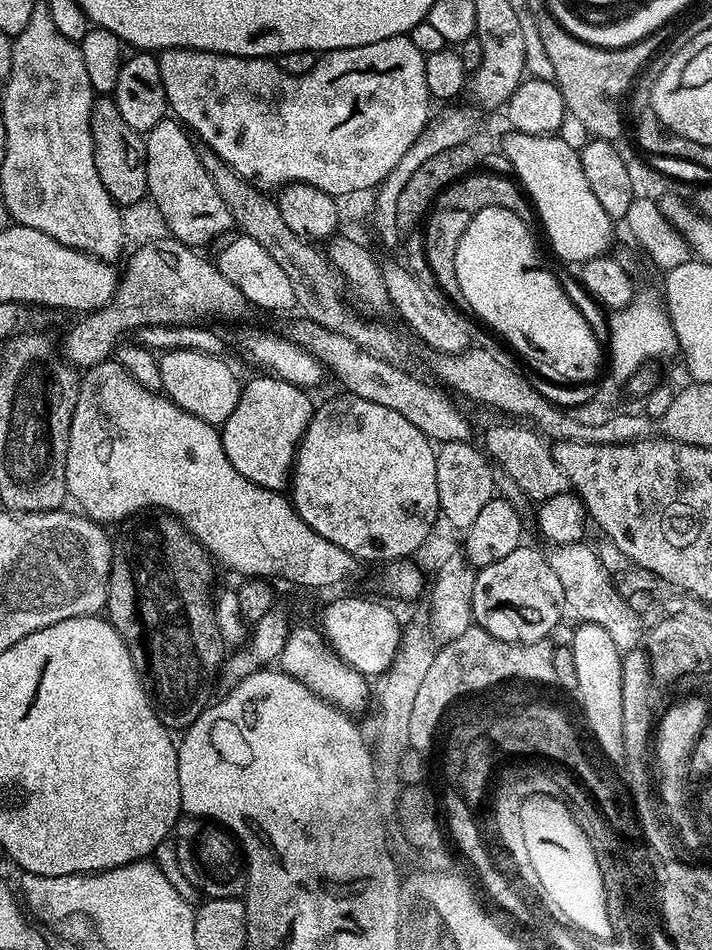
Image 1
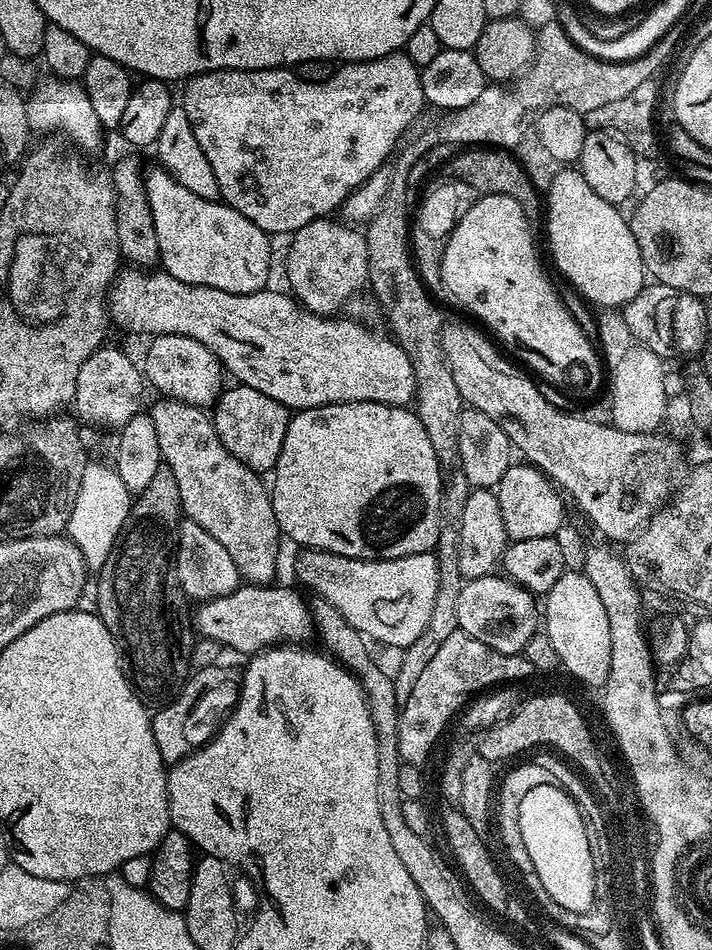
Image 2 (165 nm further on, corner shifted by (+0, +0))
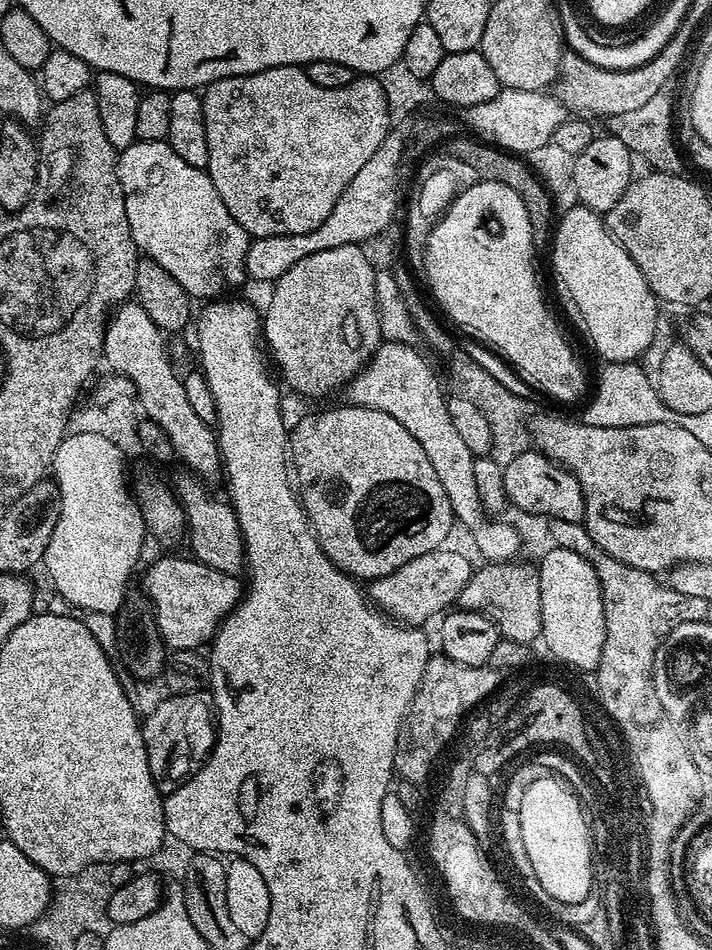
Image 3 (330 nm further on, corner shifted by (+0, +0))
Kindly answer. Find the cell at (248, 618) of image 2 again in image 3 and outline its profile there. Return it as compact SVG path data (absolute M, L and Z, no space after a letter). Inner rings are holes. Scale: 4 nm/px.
M164 556L154 561L144 576L143 591L165 645L172 650L200 650L236 609L242 595L242 580L240 576L222 574L222 570L214 570L198 559L185 556Z

